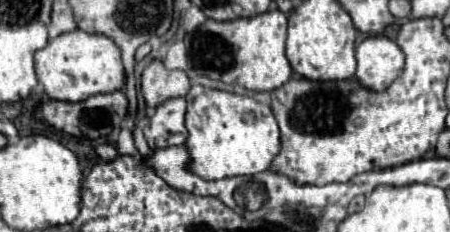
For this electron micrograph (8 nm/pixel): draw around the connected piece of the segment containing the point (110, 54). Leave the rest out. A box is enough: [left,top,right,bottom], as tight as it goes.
[35,28,125,102]

